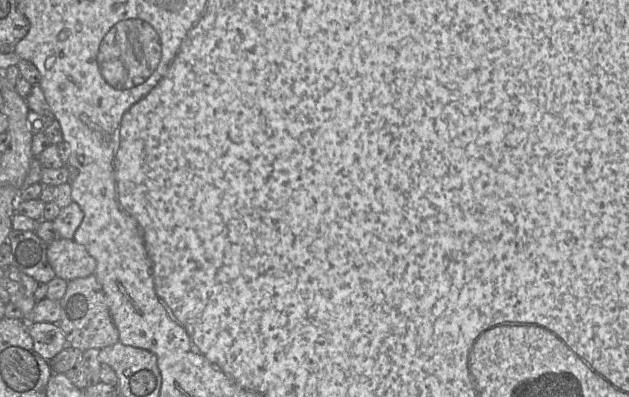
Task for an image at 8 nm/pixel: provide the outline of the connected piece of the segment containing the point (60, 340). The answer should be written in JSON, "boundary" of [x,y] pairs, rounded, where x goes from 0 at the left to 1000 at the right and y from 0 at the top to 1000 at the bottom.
{"boundary":[[[45,814],[45,836],[52,856],[54,884],[75,909],[108,869],[91,814]]]}

